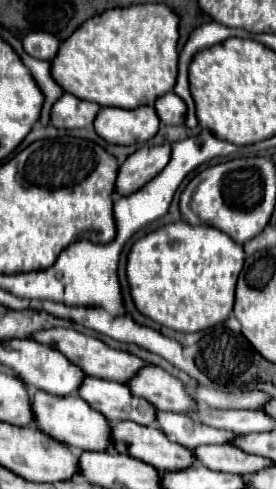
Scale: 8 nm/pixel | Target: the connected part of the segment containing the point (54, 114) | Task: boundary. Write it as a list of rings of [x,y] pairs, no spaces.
[[[62,93],[52,105],[50,123],[58,129],[90,127],[90,117],[94,117],[94,109],[98,107],[100,105],[90,105],[90,101],[78,101],[78,97],[70,97],[70,93]]]

